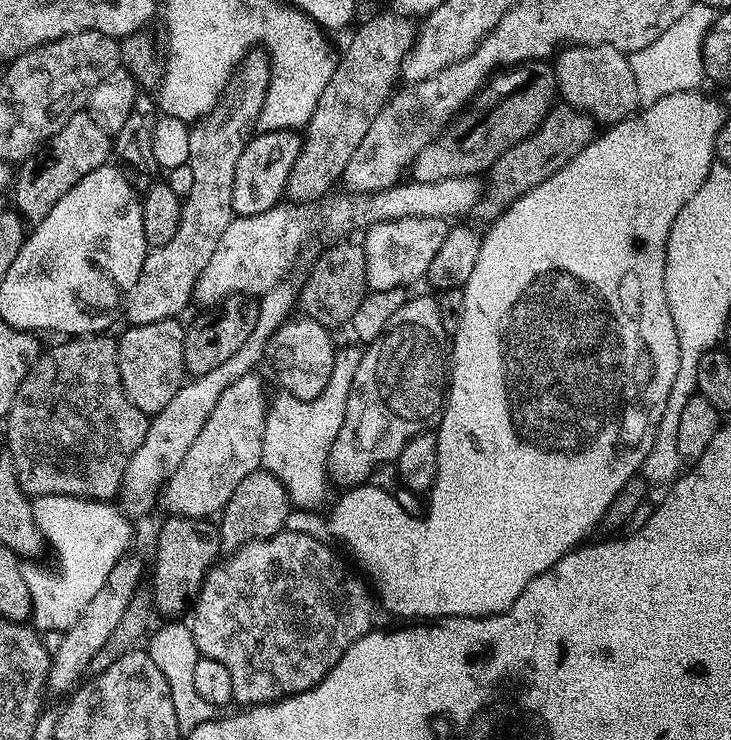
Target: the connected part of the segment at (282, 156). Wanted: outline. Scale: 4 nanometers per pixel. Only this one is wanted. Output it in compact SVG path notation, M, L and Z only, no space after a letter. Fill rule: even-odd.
M257 131L242 150L238 167L234 170L234 198L232 210L236 216L253 216L270 210L285 199L288 191L290 170L298 162L302 136L299 131L261 132Z

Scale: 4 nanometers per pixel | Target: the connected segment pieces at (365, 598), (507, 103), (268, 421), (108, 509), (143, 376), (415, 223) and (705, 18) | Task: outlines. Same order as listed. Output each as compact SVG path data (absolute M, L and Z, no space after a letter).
M285 530L265 540L243 544L209 570L190 608L190 627L200 655L226 666L234 686L232 699L237 705L272 704L310 690L330 674L338 658L358 638L373 631L374 596L369 585L355 571L352 573L336 557L333 545L328 544L304 532Z
M529 62L497 71L487 85L468 101L454 122L436 139L430 141L418 154L418 158L414 158L410 169L411 179L418 182L438 182L442 178L480 176L487 173L492 163L502 154L506 154L510 146L522 142L522 138L529 136L543 122L548 111L554 107L557 96L556 77L551 63Z
M351 343L337 351L334 374L330 374L330 382L326 382L326 390L322 390L318 398L303 400L280 390L276 397L271 397L268 413L264 416L260 463L263 471L282 482L289 500L297 509L316 508L328 496L328 455L334 446L334 438L338 438L338 430L342 430L354 370L358 370L358 362L362 362L361 345Z
M50 494L49 496L38 496L32 500L32 513L34 522L38 530L42 533L47 547L56 551L56 560L60 563L60 569L52 573L48 568L39 568L36 562L23 569L24 581L32 595L32 615L31 623L35 625L41 633L56 632L63 634L67 632L74 622L86 610L86 606L102 590L102 585L106 582L110 570L114 570L114 564L118 558L122 558L129 551L132 544L132 524L133 521L120 511L115 503L102 500L90 500L82 496L59 496Z
M173 318L162 322L146 322L125 327L125 332L118 336L116 349L118 350L118 370L122 378L125 394L138 406L138 410L155 414L166 406L170 406L170 398L178 394L178 390L186 382L184 370L184 333L185 325L179 319Z
M398 218L397 220L383 220L372 224L363 233L362 243L366 254L366 282L373 292L378 290L407 289L408 284L423 281L430 270L430 262L434 262L434 254L438 254L442 242L446 242L449 225L438 218Z
M693 2L690 10L674 22L674 26L662 30L650 46L628 56L630 70L634 74L634 86L641 105L657 104L659 100L668 100L679 92L688 92L700 83L705 83L704 75L704 39L714 19L714 9L702 2Z

